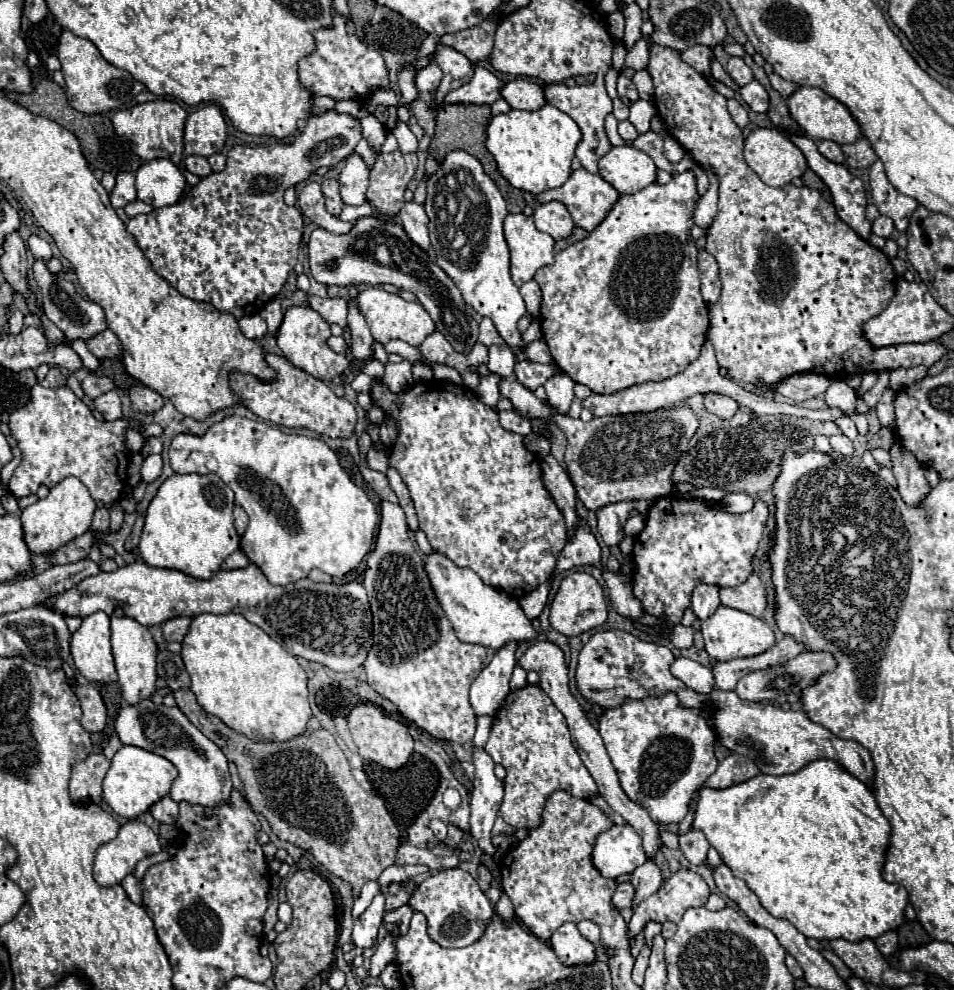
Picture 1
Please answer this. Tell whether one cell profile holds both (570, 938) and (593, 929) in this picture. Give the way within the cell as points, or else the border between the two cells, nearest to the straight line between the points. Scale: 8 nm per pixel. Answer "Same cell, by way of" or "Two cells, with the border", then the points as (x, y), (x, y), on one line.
Two cells, with the border (577, 922), (576, 927), (578, 927), (578, 931), (588, 941), (590, 941), (590, 943), (593, 943), (597, 948)

